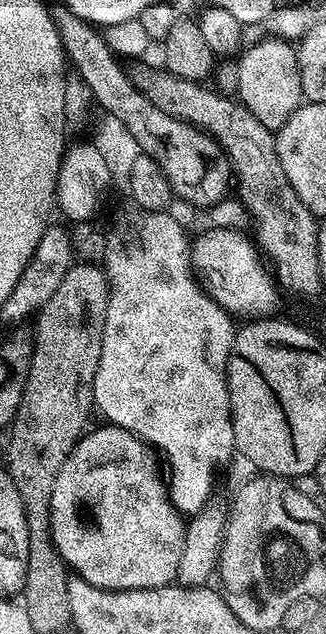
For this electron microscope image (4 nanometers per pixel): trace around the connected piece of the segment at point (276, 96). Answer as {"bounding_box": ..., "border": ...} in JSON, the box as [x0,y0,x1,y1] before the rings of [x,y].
{"bounding_box":[238,37,304,133],"border":[[[266,37],[260,43],[255,43],[251,48],[238,56],[239,62],[239,95],[238,102],[261,121],[273,133],[289,121],[289,117],[304,102],[301,89],[301,73],[299,72],[299,56],[296,48],[290,42],[274,37]]]}

